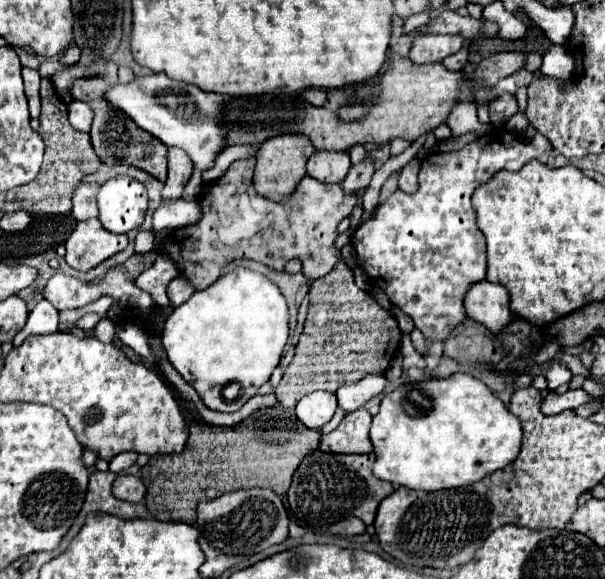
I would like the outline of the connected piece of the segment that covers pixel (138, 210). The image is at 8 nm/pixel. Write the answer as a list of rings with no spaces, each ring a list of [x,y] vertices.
[[[115,176],[99,184],[99,220],[105,230],[125,234],[139,228],[147,212],[147,188],[131,176]]]

